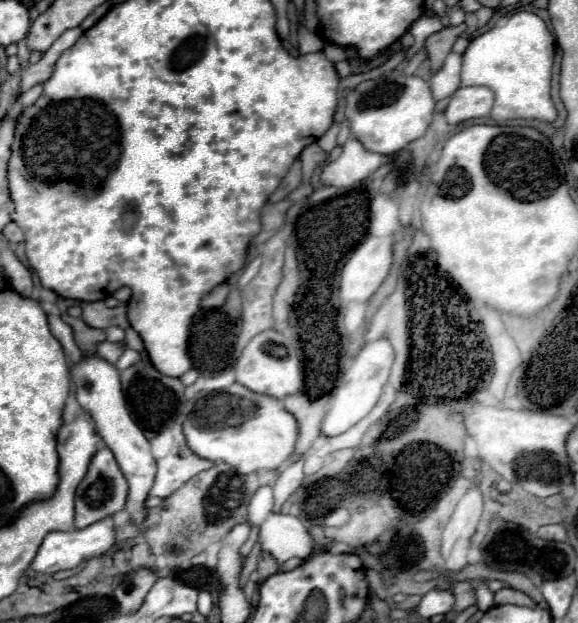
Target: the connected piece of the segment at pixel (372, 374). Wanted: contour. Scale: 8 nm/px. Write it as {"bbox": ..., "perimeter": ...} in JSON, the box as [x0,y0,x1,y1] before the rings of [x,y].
{"bbox":[321,340,393,436],"perimeter":[[[375,340],[375,342],[369,342],[367,346],[363,346],[363,350],[355,356],[355,360],[351,362],[349,370],[343,374],[343,378],[335,390],[333,406],[321,424],[321,432],[325,436],[343,434],[377,404],[381,388],[389,378],[391,364],[393,364],[393,348],[387,340]]]}

